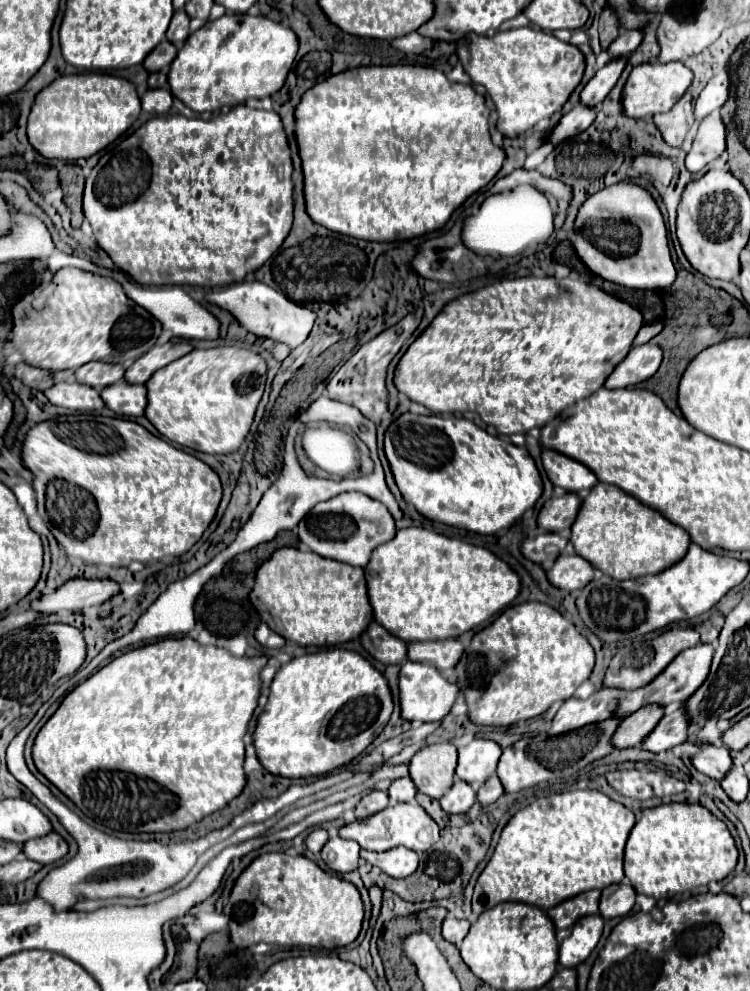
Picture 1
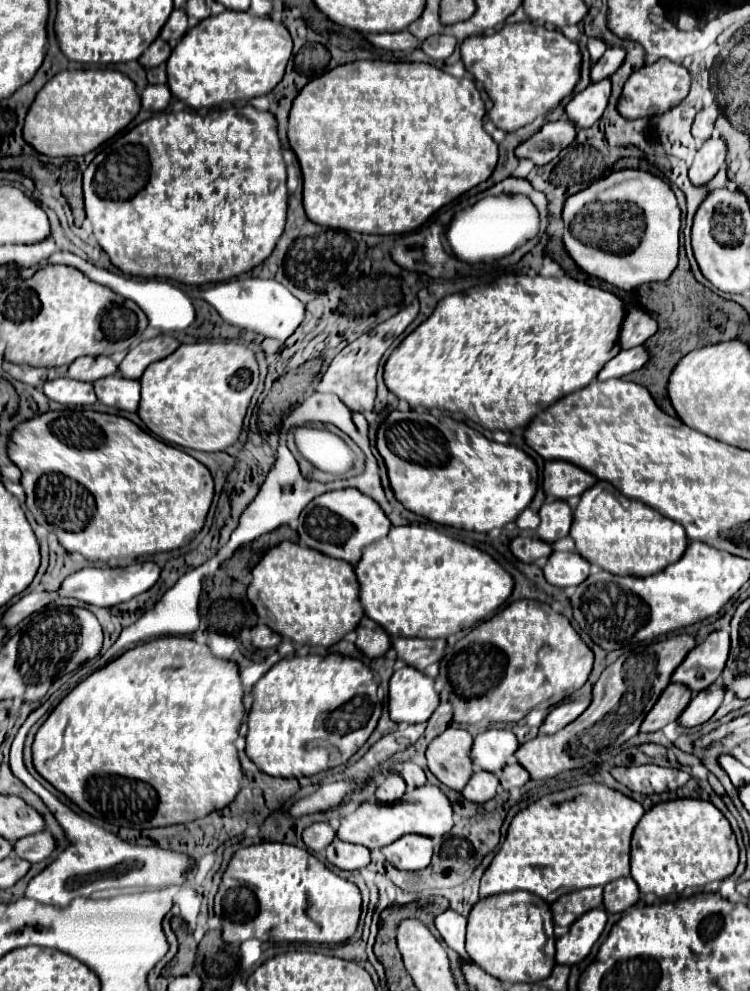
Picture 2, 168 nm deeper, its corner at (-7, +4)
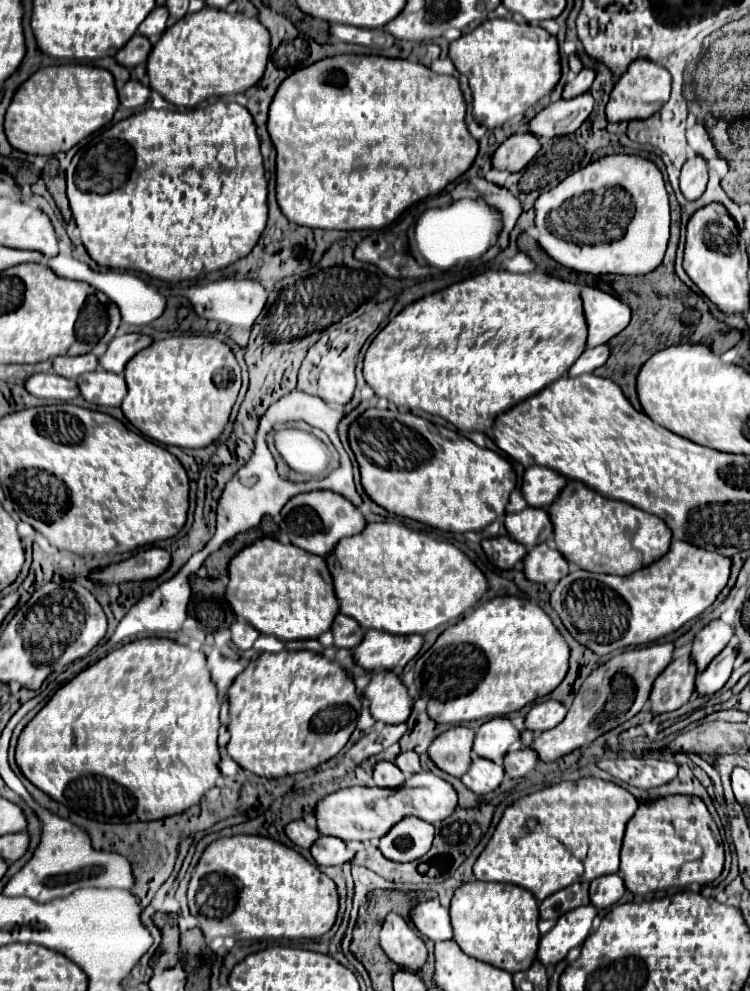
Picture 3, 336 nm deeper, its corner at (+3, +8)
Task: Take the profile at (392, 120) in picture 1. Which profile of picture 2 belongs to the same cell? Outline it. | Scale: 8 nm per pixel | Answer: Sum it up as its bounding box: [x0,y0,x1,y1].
[289,61,499,235]

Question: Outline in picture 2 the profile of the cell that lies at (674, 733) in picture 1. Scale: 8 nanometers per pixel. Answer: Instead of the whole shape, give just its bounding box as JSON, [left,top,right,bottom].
[679,681,725,729]

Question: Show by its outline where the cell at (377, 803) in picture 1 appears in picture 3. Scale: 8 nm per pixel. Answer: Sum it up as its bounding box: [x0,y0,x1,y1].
[373,761,405,789]

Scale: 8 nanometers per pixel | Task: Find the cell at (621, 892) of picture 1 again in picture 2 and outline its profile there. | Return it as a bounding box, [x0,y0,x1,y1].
[603,877,639,913]

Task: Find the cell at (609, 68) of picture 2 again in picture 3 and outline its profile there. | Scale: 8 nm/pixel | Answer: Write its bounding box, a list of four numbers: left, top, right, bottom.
[561,69,595,99]

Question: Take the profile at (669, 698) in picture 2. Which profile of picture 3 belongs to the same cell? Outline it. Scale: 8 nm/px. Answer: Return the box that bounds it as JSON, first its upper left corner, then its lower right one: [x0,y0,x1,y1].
[649,655,697,713]

